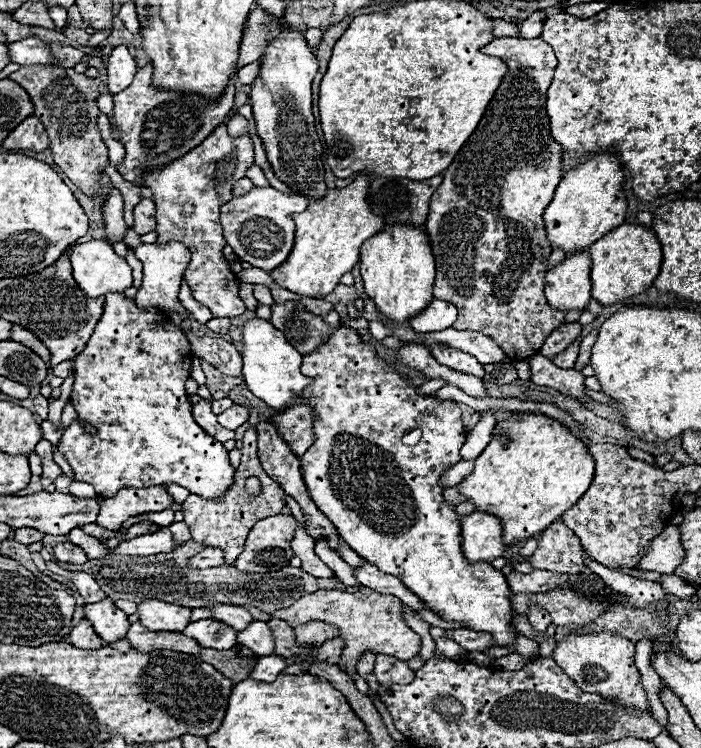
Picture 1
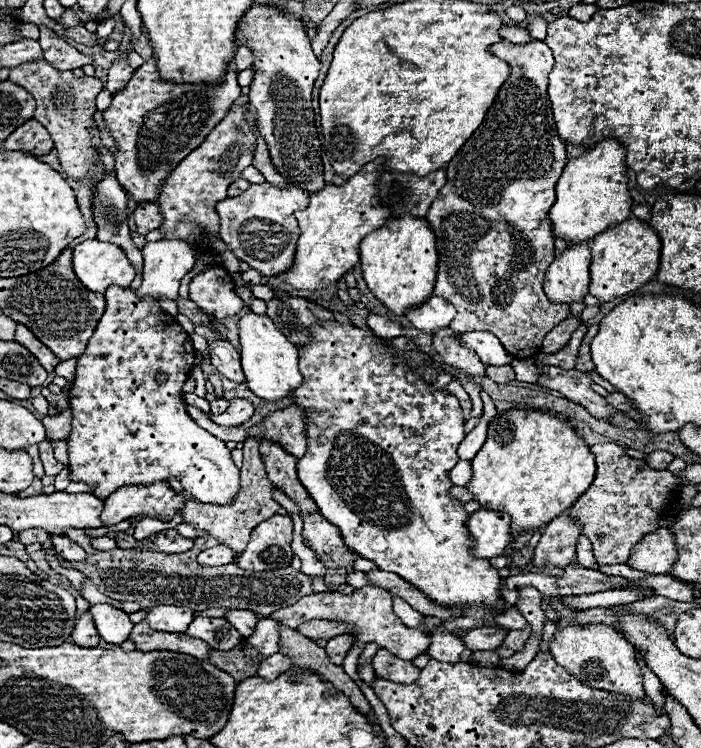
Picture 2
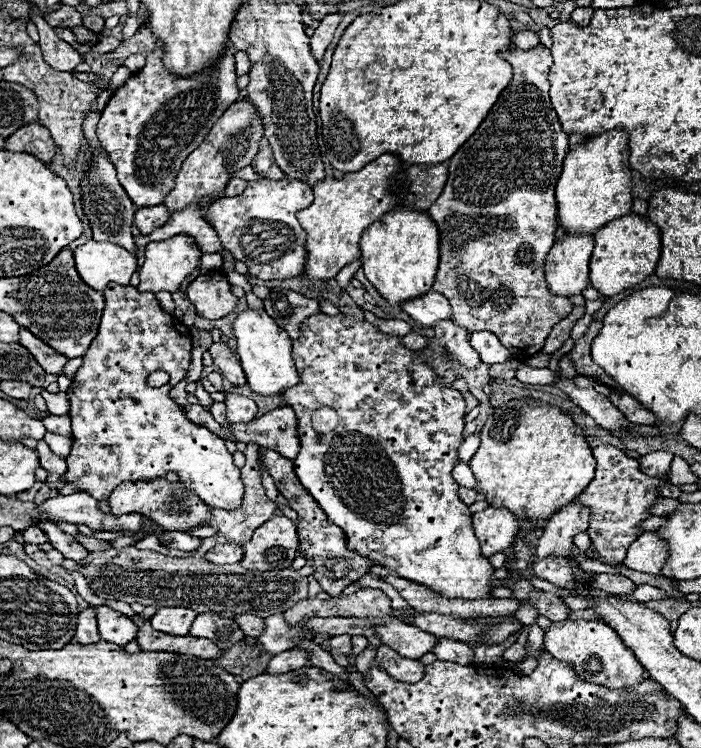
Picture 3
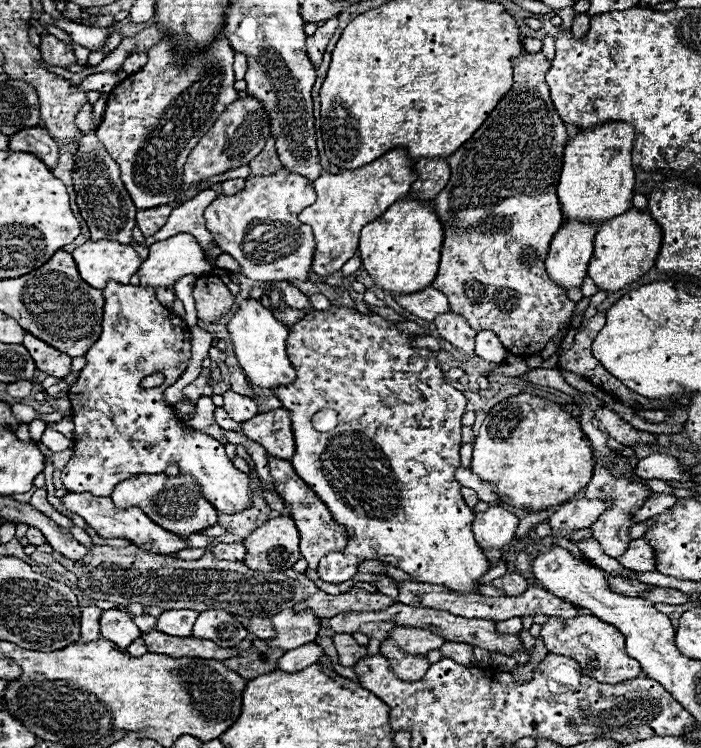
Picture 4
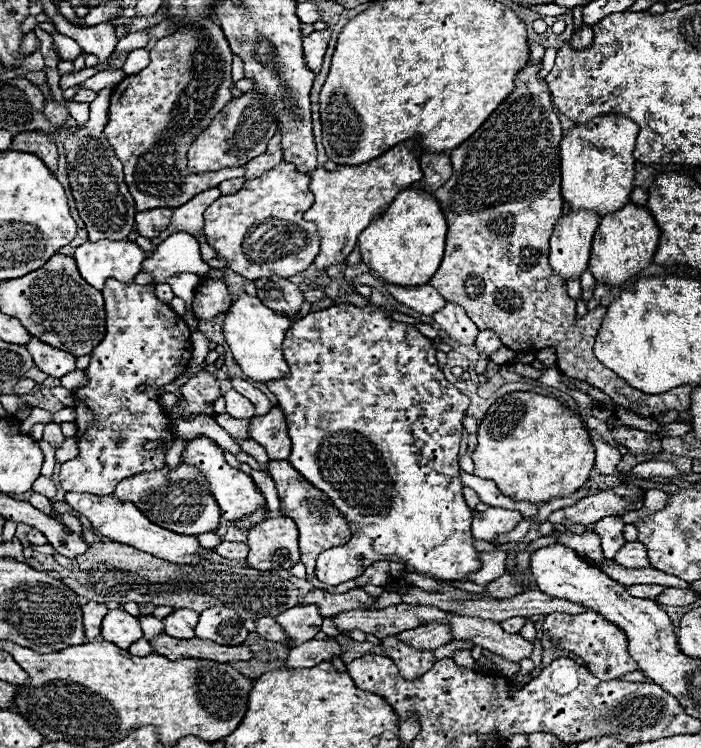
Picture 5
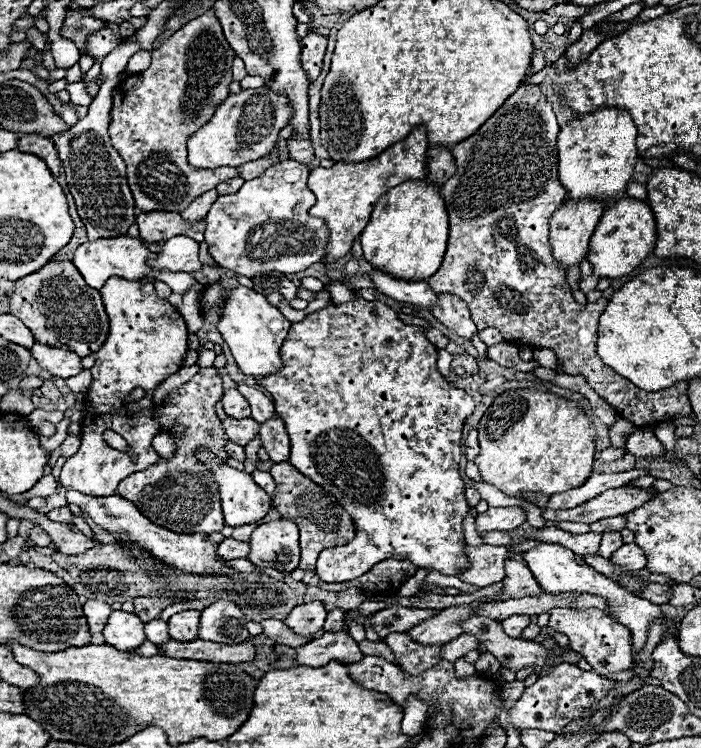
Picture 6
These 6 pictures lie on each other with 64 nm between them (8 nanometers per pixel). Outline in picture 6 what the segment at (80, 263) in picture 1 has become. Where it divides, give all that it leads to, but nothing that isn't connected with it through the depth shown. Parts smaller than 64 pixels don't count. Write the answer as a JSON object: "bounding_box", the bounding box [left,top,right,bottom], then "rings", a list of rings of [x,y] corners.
{"bounding_box":[74,236,196,292],"rings":[[[118,236],[118,238],[100,238],[94,242],[84,242],[76,248],[74,252],[74,266],[78,268],[78,272],[84,276],[86,284],[100,290],[108,278],[112,276],[120,276],[126,280],[140,280],[140,278],[154,278],[160,282],[166,282],[172,292],[186,292],[196,280],[186,274],[186,272],[170,272],[170,270],[154,270],[152,266],[148,266],[148,260],[154,260],[154,252],[150,252],[144,242],[140,238],[130,238],[130,236]]]}

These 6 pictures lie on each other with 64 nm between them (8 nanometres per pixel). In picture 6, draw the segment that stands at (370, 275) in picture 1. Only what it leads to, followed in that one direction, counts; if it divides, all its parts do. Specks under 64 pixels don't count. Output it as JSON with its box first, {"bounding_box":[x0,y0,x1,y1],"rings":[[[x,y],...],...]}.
{"bounding_box":[360,180,448,280],"rings":[[[408,180],[388,190],[376,202],[370,222],[360,234],[360,242],[362,242],[364,258],[372,262],[372,266],[378,270],[384,270],[396,278],[406,278],[406,280],[426,280],[428,276],[432,276],[432,272],[436,272],[436,268],[442,264],[446,242],[448,242],[448,212],[444,198],[440,196],[440,186],[430,182],[426,184],[426,180]]]}

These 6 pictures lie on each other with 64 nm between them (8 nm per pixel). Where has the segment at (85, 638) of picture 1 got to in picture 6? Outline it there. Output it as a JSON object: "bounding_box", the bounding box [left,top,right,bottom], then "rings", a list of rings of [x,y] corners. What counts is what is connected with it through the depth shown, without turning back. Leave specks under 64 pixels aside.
{"bounding_box":[84,600,112,636],"rings":[[[88,600],[84,604],[84,614],[88,618],[88,626],[90,626],[90,634],[92,636],[100,636],[104,630],[104,624],[108,620],[108,616],[112,614],[110,604],[102,602],[102,600]]]}

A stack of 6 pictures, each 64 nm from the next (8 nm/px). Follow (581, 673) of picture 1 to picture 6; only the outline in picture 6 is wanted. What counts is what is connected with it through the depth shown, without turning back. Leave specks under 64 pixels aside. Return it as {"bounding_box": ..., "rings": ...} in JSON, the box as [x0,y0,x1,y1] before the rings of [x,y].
{"bounding_box":[548,608,632,674],"rings":[[[552,608],[548,626],[566,634],[570,638],[570,648],[580,652],[596,674],[610,674],[632,668],[632,634],[624,624],[616,622],[610,612],[598,608]]]}

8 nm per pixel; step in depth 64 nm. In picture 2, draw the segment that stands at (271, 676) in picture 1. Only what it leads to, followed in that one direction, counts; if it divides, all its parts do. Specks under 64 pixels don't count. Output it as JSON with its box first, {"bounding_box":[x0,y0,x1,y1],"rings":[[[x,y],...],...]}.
{"bounding_box":[258,654,294,680],"rings":[[[272,654],[268,660],[264,660],[264,664],[260,664],[258,676],[266,678],[266,680],[274,680],[276,676],[280,676],[286,670],[290,670],[292,666],[294,666],[294,660],[290,656],[286,656],[286,654]]]}

